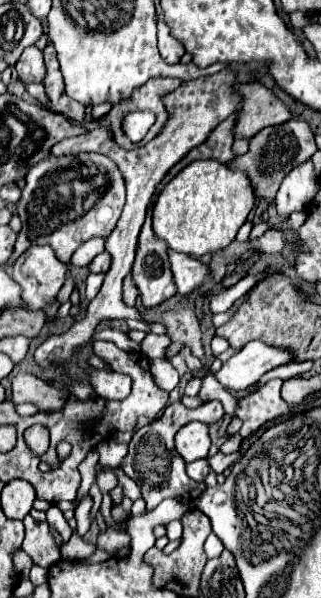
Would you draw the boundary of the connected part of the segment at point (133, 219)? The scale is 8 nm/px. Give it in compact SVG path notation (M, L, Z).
M225 69L225 71L219 71L209 77L187 81L177 91L165 95L163 101L165 101L165 107L169 113L169 121L167 121L165 129L159 133L159 137L155 137L153 143L149 143L145 147L125 151L113 143L113 135L109 129L95 129L95 131L83 133L79 137L63 139L57 145L53 145L51 153L55 157L79 155L83 151L109 155L109 159L113 159L117 163L117 167L125 179L127 201L125 201L125 207L123 207L123 213L119 217L115 231L105 239L105 249L111 253L113 261L111 261L109 271L105 273L105 281L103 281L97 297L89 301L87 311L69 327L69 331L61 333L61 335L51 335L47 341L43 341L39 345L39 349L34 353L34 360L39 363L40 367L57 367L61 364L73 363L81 355L83 345L93 337L93 331L101 319L139 319L139 321L143 321L141 313L135 307L127 307L121 301L121 287L123 287L125 275L129 275L131 267L133 267L133 259L135 259L135 251L137 251L137 237L139 237L141 225L145 221L147 207L151 203L153 193L157 191L157 185L165 177L165 173L181 157L185 157L189 153L189 149L201 145L207 139L207 135L211 133L211 129L215 129L221 121L225 121L231 113L235 113L235 109L239 105L239 97L231 89L233 83L235 83L235 73Z

